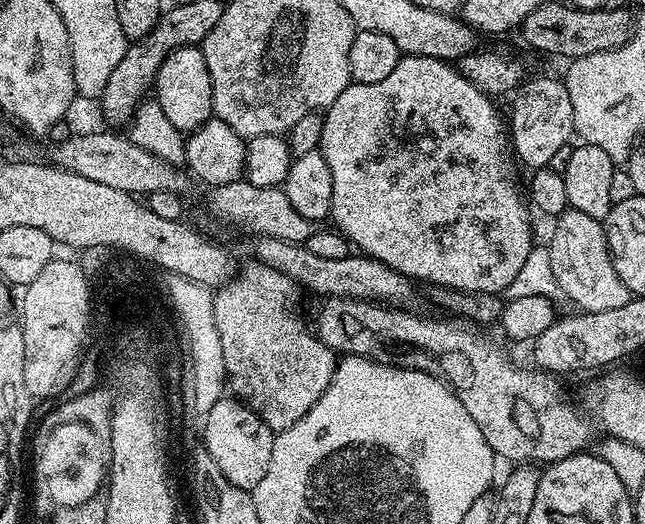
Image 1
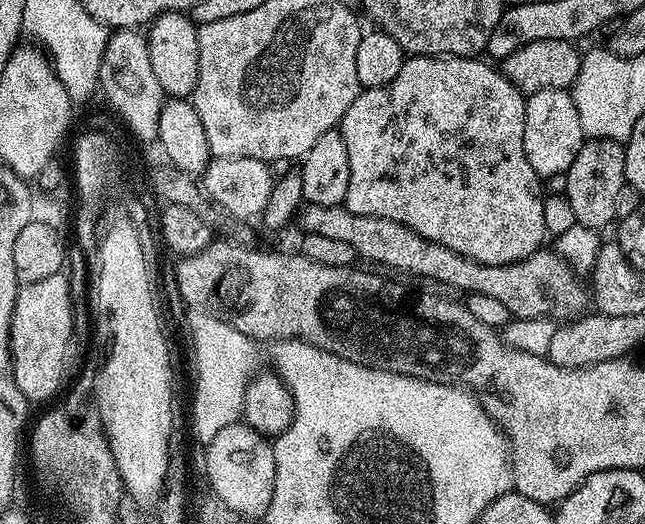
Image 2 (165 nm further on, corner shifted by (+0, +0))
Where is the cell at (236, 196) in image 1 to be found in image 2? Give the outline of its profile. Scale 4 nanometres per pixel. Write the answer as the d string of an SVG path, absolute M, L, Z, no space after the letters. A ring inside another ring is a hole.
M305 203L298 216L300 232L335 238L354 246L357 257L368 258L381 264L384 270L397 268L417 278L434 278L449 290L457 288L461 294L487 294L498 298L506 306L509 317L517 320L544 318L557 322L571 322L587 313L590 308L590 288L576 277L569 261L555 250L541 250L525 260L502 266L486 266L450 250L433 240L422 238L414 230L402 226L402 222L390 222L390 218L354 214L343 206L318 206Z

